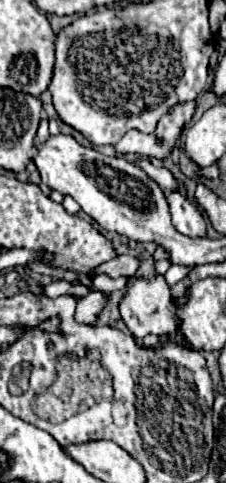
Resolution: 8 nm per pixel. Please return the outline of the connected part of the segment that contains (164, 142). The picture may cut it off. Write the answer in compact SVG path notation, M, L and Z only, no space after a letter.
M198 100L178 102L162 120L158 122L152 134L140 134L138 130L130 130L122 136L116 144L116 150L122 154L138 154L138 156L152 156L158 160L170 158L176 140L182 134L182 128L194 118L198 108Z

